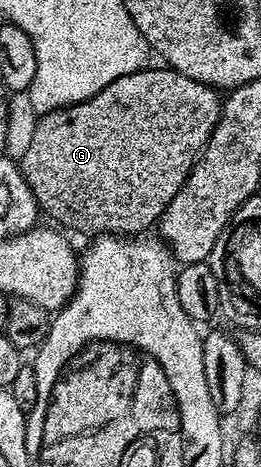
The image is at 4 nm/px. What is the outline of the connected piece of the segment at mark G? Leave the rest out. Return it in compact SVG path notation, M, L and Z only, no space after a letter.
M145 66L134 74L126 74L114 82L110 82L110 86L103 88L97 96L91 96L89 100L83 100L77 104L69 104L66 108L55 108L52 112L43 113L37 119L40 121L37 122L36 129L33 130L32 137L29 138L28 145L24 148L24 157L19 158L18 165L20 172L24 175L30 190L34 194L36 203L40 206L41 213L45 217L47 215L53 216L57 220L57 222L55 221L57 225L65 224L65 226L60 226L65 229L77 228L80 232L92 232L91 235L93 237L119 236L121 238L136 238L157 227L159 218L166 210L170 198L174 198L174 194L178 194L178 190L186 182L186 178L196 162L196 157L204 151L214 126L220 120L222 96L217 89L211 88L208 84L198 82L194 78L186 78L186 74L176 72L170 67L152 67Z

